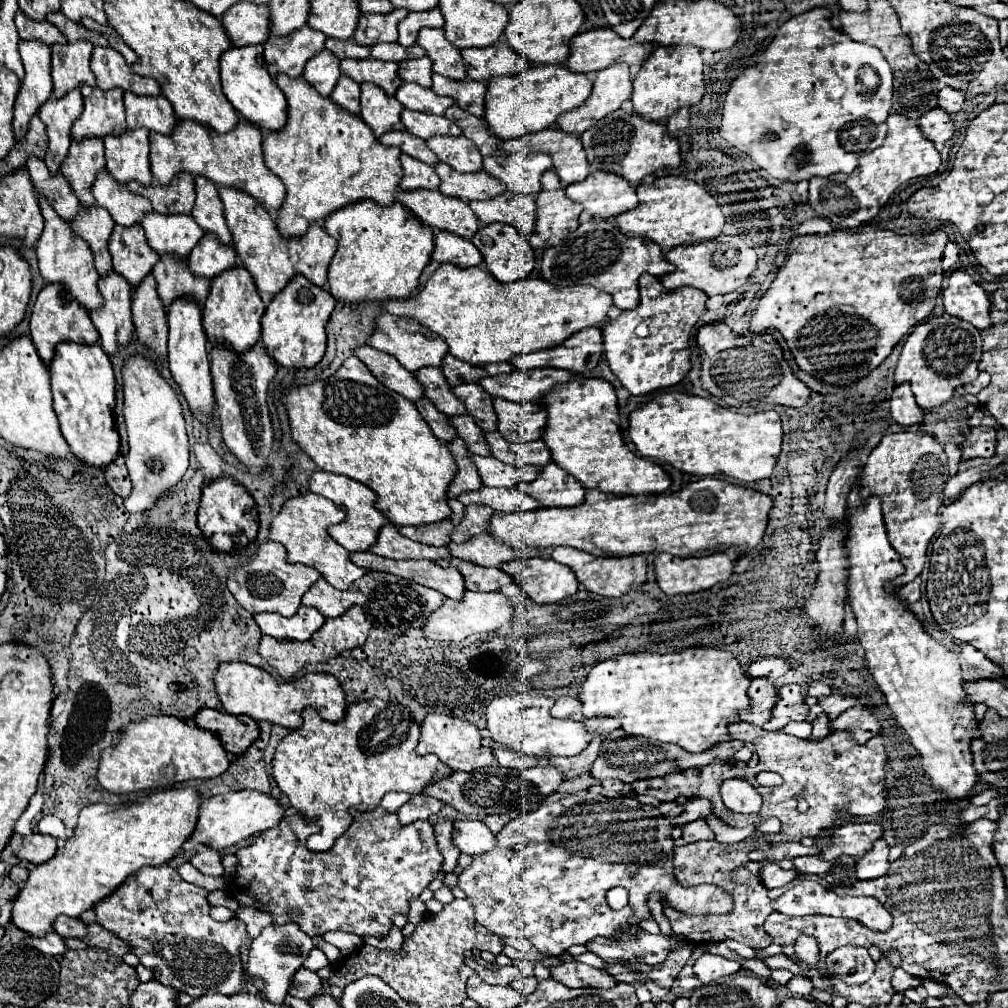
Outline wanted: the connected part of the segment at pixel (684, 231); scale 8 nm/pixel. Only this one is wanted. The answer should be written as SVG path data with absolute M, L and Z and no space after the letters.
M682 176L656 178L650 184L638 186L640 204L616 216L616 228L626 236L642 236L656 242L664 254L682 244L698 244L718 236L724 228L724 214L718 202L696 182Z

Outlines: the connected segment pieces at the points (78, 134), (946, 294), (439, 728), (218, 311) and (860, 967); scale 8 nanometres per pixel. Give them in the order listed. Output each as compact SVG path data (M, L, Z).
M80 86L82 90L82 96L84 96L84 110L78 118L78 122L72 124L72 136L76 140L84 140L84 138L102 138L106 134L122 134L126 130L126 118L124 118L124 102L122 102L122 96L124 96L124 90L118 90L118 88L112 88L112 90L100 90L98 86L92 88L92 86Z
M964 270L950 274L948 288L942 292L942 300L950 316L966 320L978 330L990 328L990 298Z
M428 714L426 720L422 722L422 736L416 746L418 754L436 754L444 764L448 764L452 770L464 770L472 772L482 766L490 766L490 748L484 748L480 744L480 730L466 722L464 718L454 718L454 716L444 716L444 714Z
M234 266L210 282L210 294L204 302L204 328L210 342L226 342L236 352L246 352L260 340L260 320L266 306L256 290L252 274L244 266Z
M848 944L828 954L826 968L828 972L834 972L834 976L844 980L846 984L864 984L874 974L876 964L870 958L866 948Z

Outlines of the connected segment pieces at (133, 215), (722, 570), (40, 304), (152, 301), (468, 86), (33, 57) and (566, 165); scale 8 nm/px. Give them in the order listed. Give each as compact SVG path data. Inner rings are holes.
M106 170L98 172L92 194L96 198L96 204L104 206L114 218L114 222L120 226L132 226L140 222L146 212L152 210L148 198L130 192L124 184L110 178L110 172Z
M724 552L704 558L678 558L672 554L656 554L654 558L656 582L670 596L708 590L728 580L732 566L732 560Z
M58 282L46 284L42 288L42 292L36 298L36 304L32 308L32 316L30 316L30 338L40 354L40 358L48 364L54 356L54 348L58 342L78 342L78 344L94 344L98 340L98 330L94 328L90 314L84 306L80 306L78 302L70 300L70 294L66 292L66 288Z
M148 274L132 292L132 316L138 340L144 346L156 350L160 358L166 358L168 322L152 274Z
M442 74L432 76L434 84L432 90L440 96L450 96L456 100L460 108L474 116L484 114L484 96L486 96L486 82L476 82L476 80L452 80Z
M20 40L18 52L26 74L14 104L14 134L16 140L22 140L26 136L30 118L52 96L52 78L50 78L50 46L38 40Z
M546 128L538 134L518 136L514 140L504 140L504 152L546 152L552 156L556 174L562 184L568 186L572 182L582 182L588 176L588 160L578 136L568 134L560 128Z

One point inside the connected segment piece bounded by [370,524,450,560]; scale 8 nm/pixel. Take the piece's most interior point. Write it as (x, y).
(391, 544)

